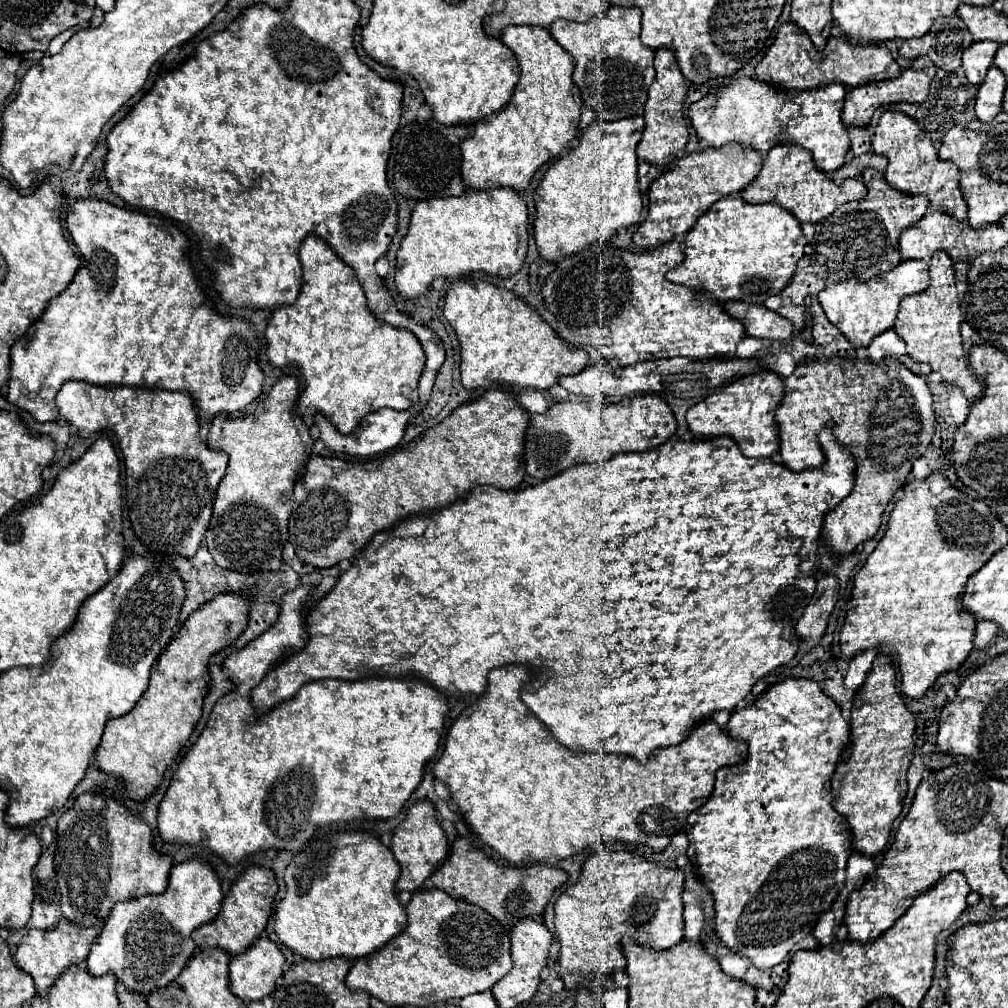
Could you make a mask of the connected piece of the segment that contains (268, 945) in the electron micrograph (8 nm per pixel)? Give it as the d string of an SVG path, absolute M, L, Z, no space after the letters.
M259 936L247 952L231 958L231 992L245 1002L261 1000L275 990L275 982L283 974L283 964L285 956L281 948L267 936Z

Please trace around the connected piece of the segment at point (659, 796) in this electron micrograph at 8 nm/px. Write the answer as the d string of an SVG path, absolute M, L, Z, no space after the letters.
M523 664L491 670L485 694L455 720L445 740L443 758L433 766L435 778L449 786L453 802L477 836L515 866L541 862L549 856L569 858L583 852L589 844L615 840L645 844L653 852L661 852L675 834L683 832L687 816L711 796L715 772L747 760L747 742L725 736L713 720L695 726L681 744L651 752L647 764L617 754L571 752L521 702L519 690L531 676L531 670Z

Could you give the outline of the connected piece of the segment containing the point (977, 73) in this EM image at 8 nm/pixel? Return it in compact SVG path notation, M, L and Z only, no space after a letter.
M985 40L985 42L973 42L971 48L963 52L963 70L971 84L981 84L985 80L985 74L993 64L993 56L997 48L999 44Z

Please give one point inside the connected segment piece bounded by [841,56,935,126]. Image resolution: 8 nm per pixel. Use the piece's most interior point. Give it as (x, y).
(912, 86)

